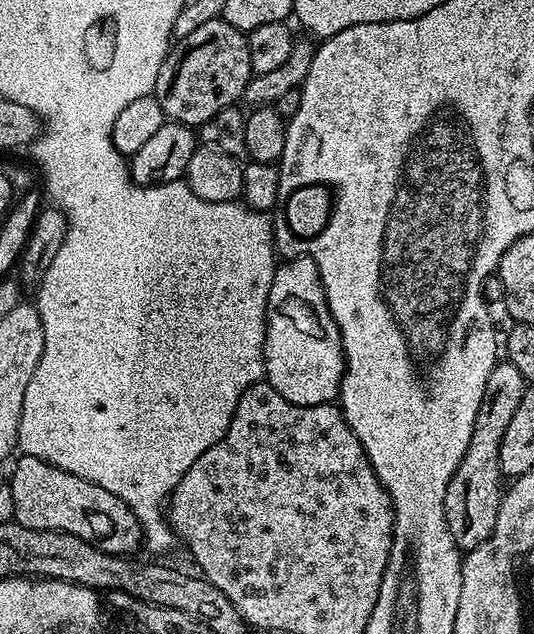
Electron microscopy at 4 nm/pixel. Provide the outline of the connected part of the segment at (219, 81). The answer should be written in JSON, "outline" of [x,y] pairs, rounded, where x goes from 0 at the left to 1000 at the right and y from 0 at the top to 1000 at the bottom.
{"outline":[[[406,30],[378,36],[378,43],[335,60],[316,76],[292,126],[288,150],[313,189],[373,200],[401,188],[408,175],[442,166],[455,155],[457,139],[472,120],[463,57],[431,43],[431,36]]]}

